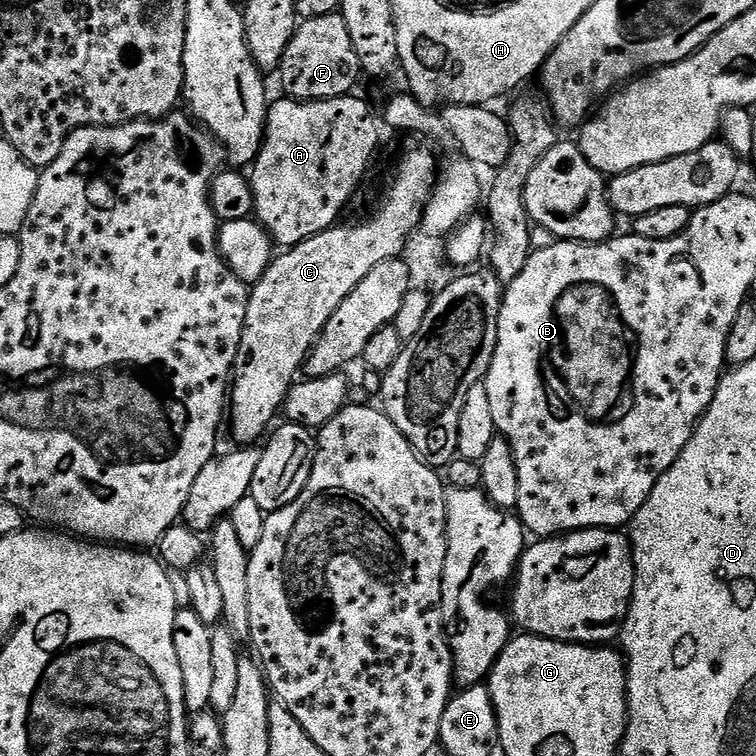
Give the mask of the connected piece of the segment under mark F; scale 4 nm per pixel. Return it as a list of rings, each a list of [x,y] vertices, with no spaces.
[[[331,12],[313,20],[304,20],[280,59],[279,76],[288,91],[285,93],[293,100],[329,100],[349,95],[355,89],[352,87],[356,79],[361,79],[362,69],[343,15]]]

